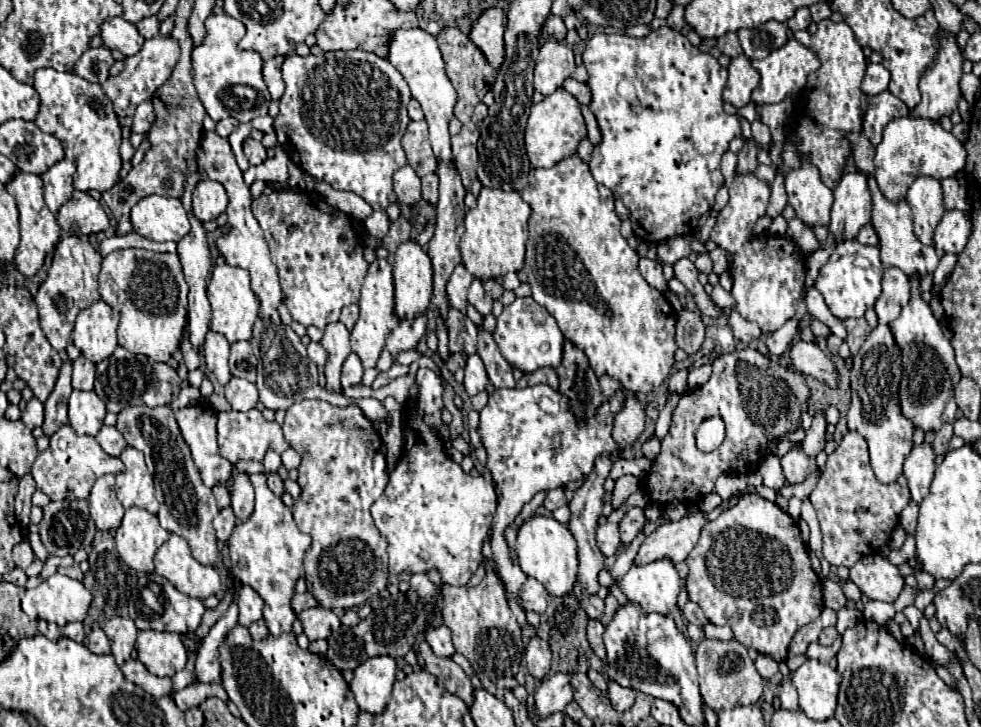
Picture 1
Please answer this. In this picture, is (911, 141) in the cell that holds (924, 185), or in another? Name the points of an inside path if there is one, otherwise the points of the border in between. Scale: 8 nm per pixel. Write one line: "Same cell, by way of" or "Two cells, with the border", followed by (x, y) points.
Two cells, with the border (906, 199), (908, 189), (911, 187), (911, 184), (917, 178), (919, 178), (919, 176), (931, 176), (931, 178), (936, 178), (937, 180), (941, 181)

